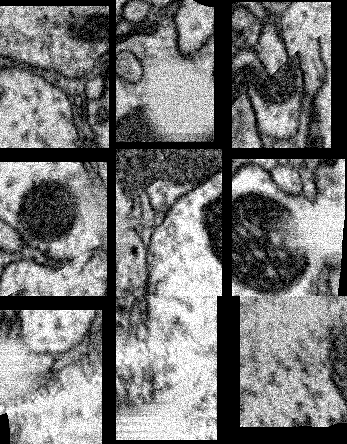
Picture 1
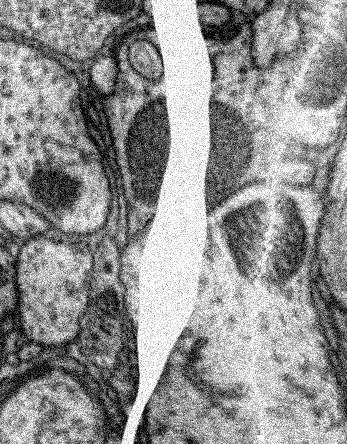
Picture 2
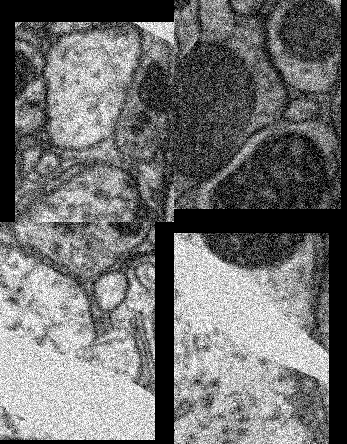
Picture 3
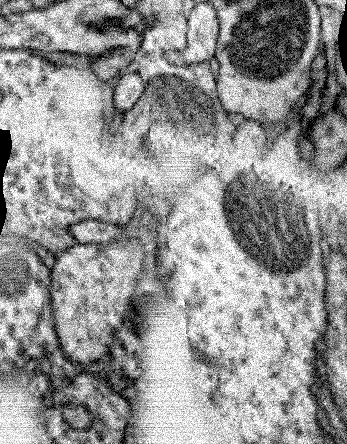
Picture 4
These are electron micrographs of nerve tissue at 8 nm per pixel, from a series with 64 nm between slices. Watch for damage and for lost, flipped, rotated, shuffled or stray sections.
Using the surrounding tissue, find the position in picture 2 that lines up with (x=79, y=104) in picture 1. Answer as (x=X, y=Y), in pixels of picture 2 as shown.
(x=85, y=85)

